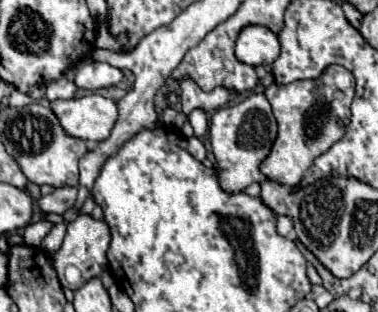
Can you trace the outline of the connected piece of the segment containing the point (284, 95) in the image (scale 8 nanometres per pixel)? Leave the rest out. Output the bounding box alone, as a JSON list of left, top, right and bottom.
[261,64,355,186]

